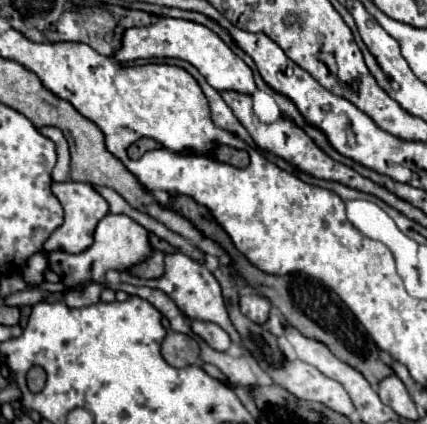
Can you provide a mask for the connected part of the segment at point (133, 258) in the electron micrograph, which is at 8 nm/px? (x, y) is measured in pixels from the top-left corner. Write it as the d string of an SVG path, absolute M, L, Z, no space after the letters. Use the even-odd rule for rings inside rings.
M108 214L98 222L94 244L86 252L80 252L80 254L46 252L46 260L48 260L48 268L62 278L62 284L66 288L72 290L76 286L86 286L90 282L106 284L106 272L108 270L128 272L132 266L146 262L152 256L152 252L154 252L154 248L150 246L146 228L142 228L140 224L130 220L128 216Z

